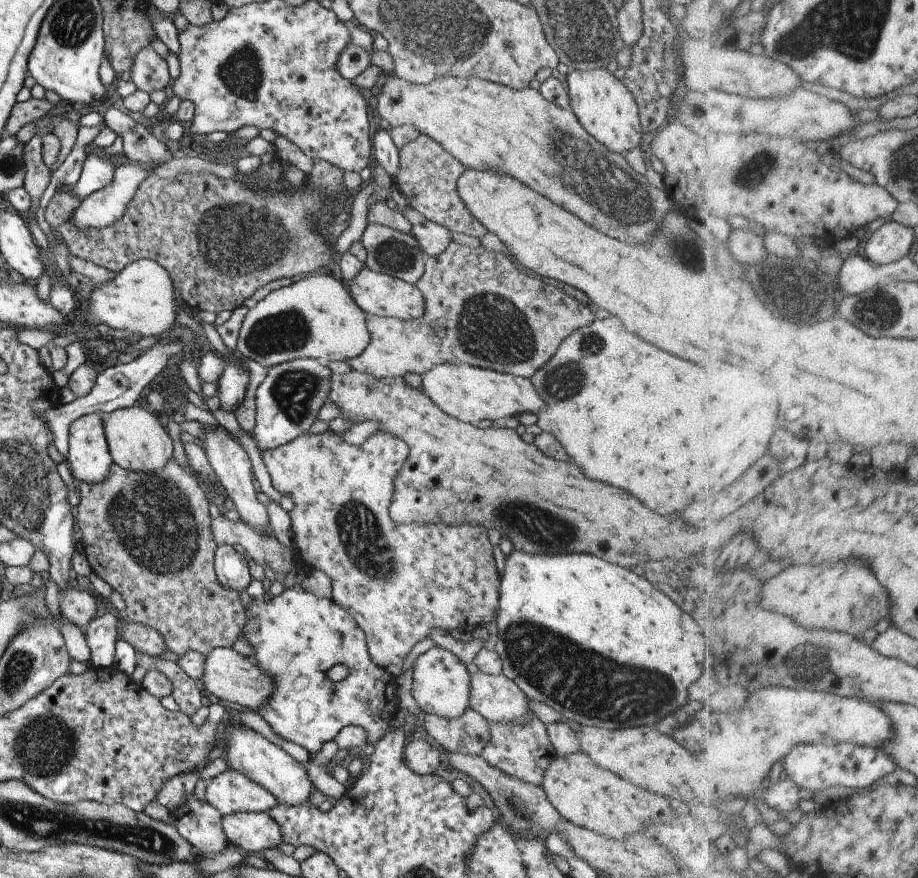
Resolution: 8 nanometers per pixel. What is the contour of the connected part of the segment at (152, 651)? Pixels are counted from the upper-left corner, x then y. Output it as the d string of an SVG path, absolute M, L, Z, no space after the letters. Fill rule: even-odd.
M129 622L119 631L121 632L120 640L128 642L135 651L158 657L167 650L164 638L156 630L145 625Z

